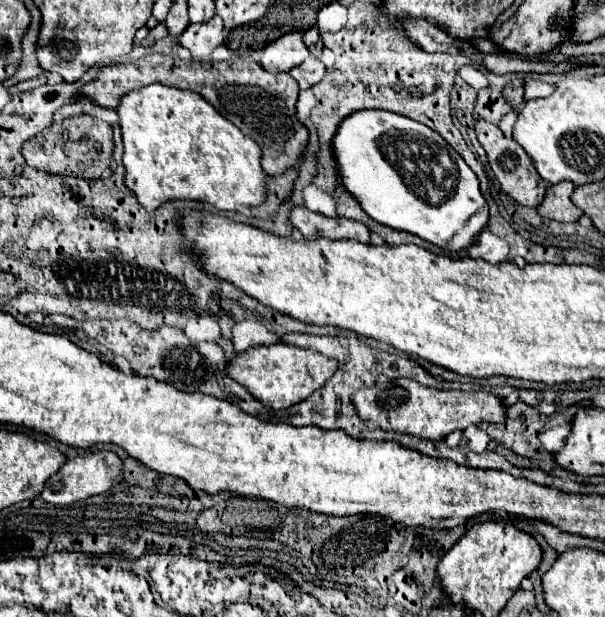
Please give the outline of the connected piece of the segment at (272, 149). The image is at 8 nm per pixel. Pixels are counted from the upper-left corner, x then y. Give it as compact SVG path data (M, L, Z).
M152 54L133 60L127 63L113 63L104 66L98 71L98 79L94 79L92 83L88 83L86 87L82 87L82 97L88 97L90 101L98 103L98 106L104 108L116 108L118 103L118 95L124 95L136 88L142 88L152 83L164 83L176 89L190 89L196 91L198 95L202 95L206 101L210 101L210 105L228 121L234 121L234 125L248 137L252 137L256 141L256 145L262 149L262 169L268 175L278 175L288 167L294 167L306 147L308 141L308 131L302 123L298 123L296 119L296 99L298 99L298 83L294 83L294 79L290 77L290 73L270 73L266 71L260 63L244 63L242 67L224 67L224 69L216 69L210 67L210 63L200 63L200 61L182 61L178 57L169 55Z

